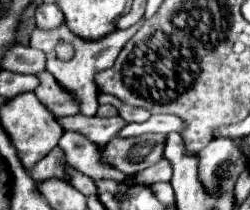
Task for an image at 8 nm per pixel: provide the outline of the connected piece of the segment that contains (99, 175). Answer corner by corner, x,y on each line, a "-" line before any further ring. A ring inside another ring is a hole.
63,134
59,140
59,148
65,153
65,160
79,172
91,176
93,180
115,180
123,182
127,176
119,174
119,170
111,170
101,164
101,156
97,152
97,144
89,142
81,134

